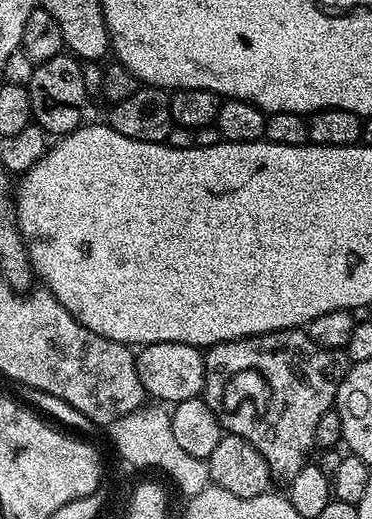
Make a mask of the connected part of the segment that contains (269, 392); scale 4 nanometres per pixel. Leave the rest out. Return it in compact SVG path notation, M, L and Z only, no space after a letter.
M300 327L279 329L276 333L260 333L257 337L240 337L236 341L223 341L211 346L204 353L204 392L202 396L205 403L210 407L210 411L214 411L214 415L220 420L221 430L225 434L246 439L246 443L250 443L260 452L262 459L266 459L268 470L272 472L273 478L280 480L281 477L281 482L287 483L294 479L294 475L298 475L298 471L302 471L304 465L309 464L310 457L308 457L308 452L314 449L316 445L314 430L318 428L318 419L322 419L322 415L326 415L326 411L335 406L336 386L338 384L336 357L337 354L333 350L326 349L323 345L314 343L314 339L310 339L307 331Z

